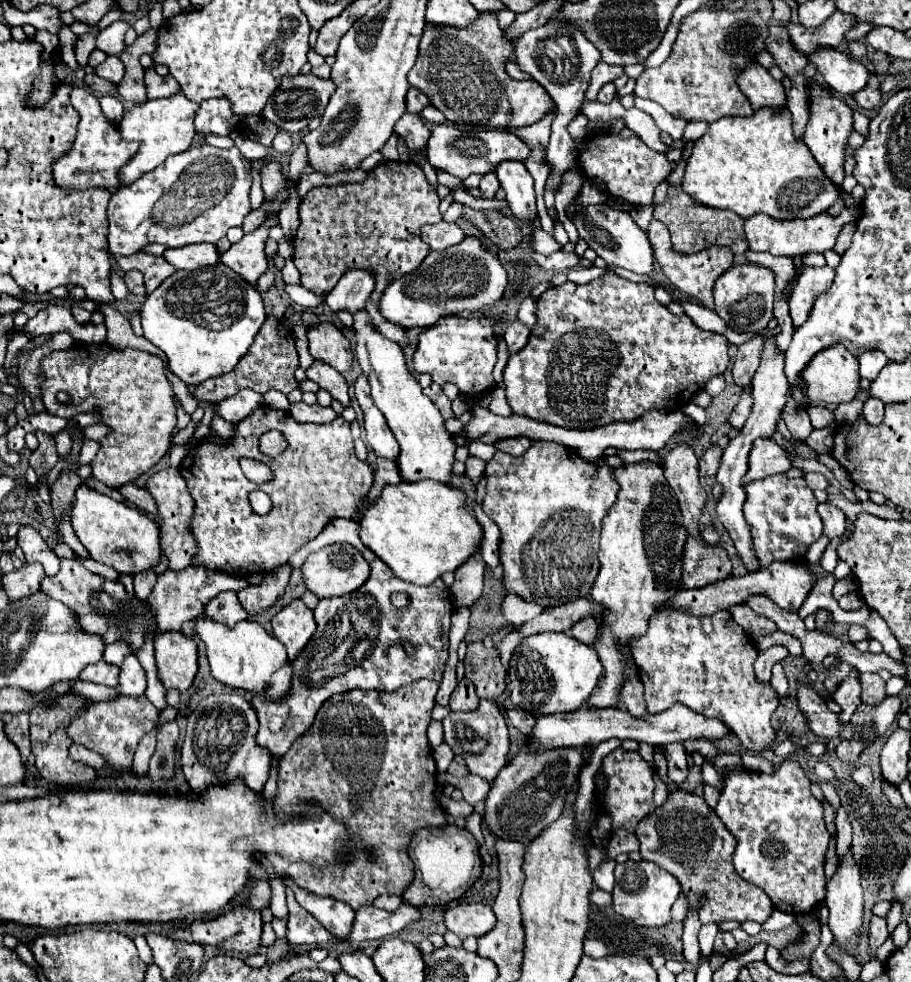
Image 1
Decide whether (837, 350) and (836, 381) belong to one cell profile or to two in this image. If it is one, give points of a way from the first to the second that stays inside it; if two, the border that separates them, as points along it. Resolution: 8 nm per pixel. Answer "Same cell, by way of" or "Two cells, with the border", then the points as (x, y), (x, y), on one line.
Same cell, by way of (839, 367)

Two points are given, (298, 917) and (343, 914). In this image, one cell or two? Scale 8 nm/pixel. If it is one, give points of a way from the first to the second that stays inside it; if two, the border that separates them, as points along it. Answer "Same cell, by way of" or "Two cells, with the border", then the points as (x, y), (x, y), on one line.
Two cells, with the border (287, 887), (293, 891), (297, 903), (305, 911), (313, 915), (337, 939)

